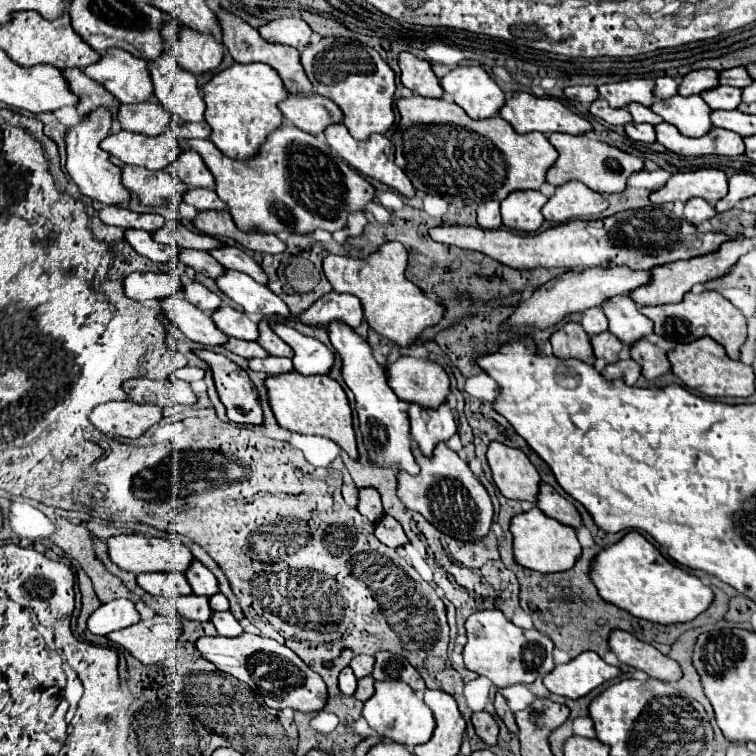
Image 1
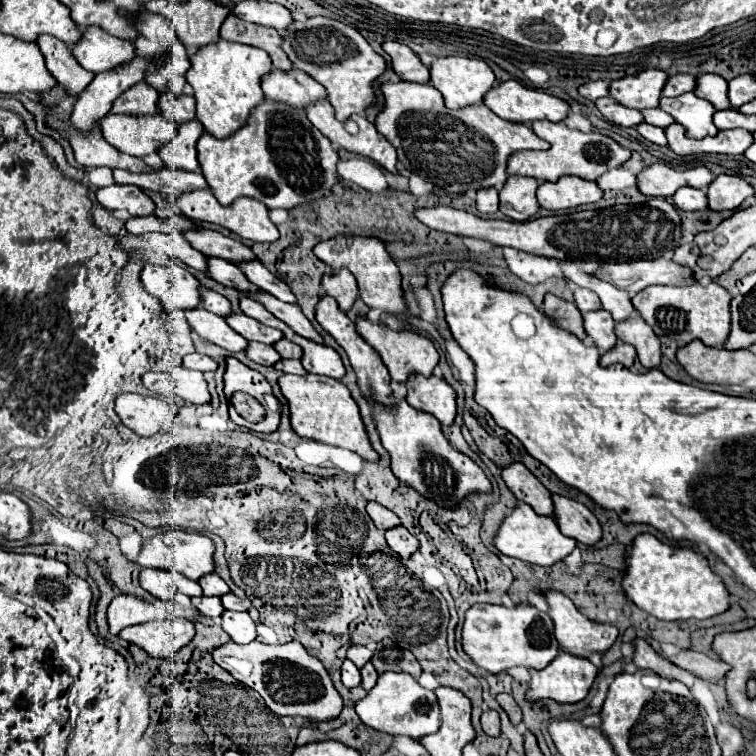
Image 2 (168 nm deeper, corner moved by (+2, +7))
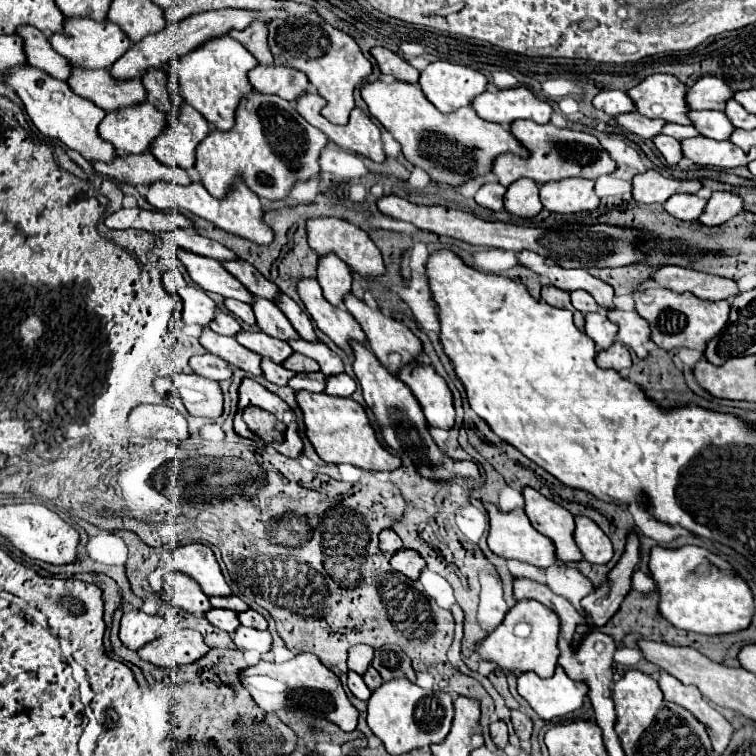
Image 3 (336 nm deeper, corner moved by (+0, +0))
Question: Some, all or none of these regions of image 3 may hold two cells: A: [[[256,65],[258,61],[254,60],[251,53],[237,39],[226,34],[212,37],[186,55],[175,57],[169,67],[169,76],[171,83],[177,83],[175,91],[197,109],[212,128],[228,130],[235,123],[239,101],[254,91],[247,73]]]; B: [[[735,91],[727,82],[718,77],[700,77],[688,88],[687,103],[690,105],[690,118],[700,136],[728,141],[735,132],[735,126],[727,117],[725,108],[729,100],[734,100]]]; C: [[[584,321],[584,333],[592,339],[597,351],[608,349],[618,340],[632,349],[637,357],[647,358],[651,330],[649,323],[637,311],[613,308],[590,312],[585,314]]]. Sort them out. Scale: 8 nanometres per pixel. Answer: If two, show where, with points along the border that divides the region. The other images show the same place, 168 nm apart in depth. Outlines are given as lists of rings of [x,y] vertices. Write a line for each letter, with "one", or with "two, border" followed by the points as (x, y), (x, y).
A: one
B: two, border (692, 110), (712, 109), (724, 112)
C: two, border (605, 311), (605, 315), (617, 325), (616, 339)

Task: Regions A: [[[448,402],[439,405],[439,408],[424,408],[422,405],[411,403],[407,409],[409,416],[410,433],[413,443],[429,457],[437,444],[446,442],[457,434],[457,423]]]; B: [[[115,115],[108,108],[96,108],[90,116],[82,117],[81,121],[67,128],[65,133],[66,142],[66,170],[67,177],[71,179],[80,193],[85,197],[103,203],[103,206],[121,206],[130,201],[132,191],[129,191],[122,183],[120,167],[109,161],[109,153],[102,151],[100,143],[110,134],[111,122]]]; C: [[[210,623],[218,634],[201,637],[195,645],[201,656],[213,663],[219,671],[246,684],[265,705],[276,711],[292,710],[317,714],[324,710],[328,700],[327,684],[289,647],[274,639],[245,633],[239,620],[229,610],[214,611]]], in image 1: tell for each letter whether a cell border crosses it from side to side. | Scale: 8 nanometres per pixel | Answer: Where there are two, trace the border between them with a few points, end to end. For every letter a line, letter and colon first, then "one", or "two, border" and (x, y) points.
A: one
B: one
C: two, border (244, 632), (239, 636), (233, 637), (217, 634)

